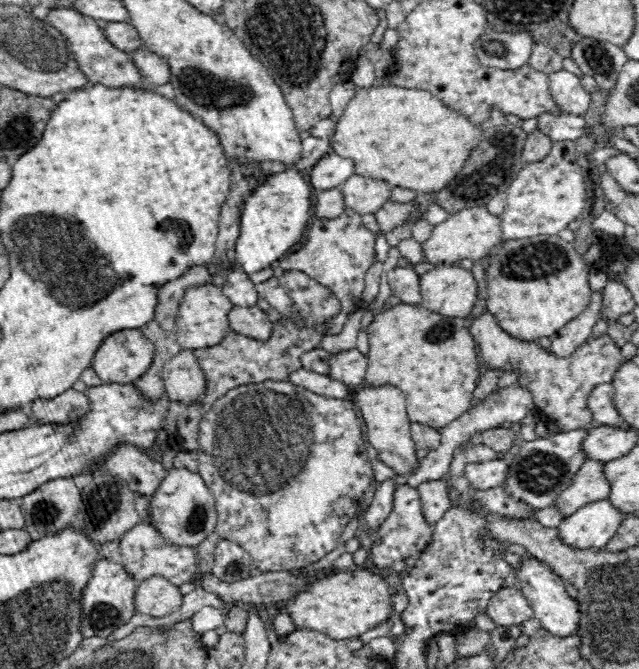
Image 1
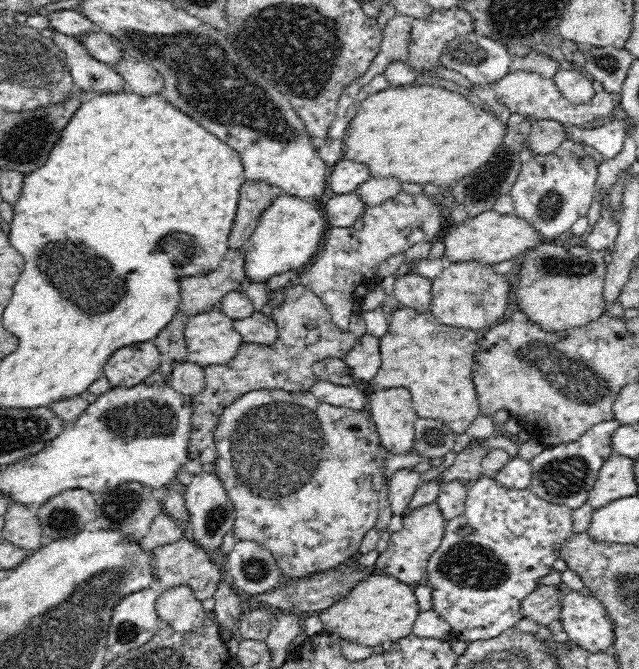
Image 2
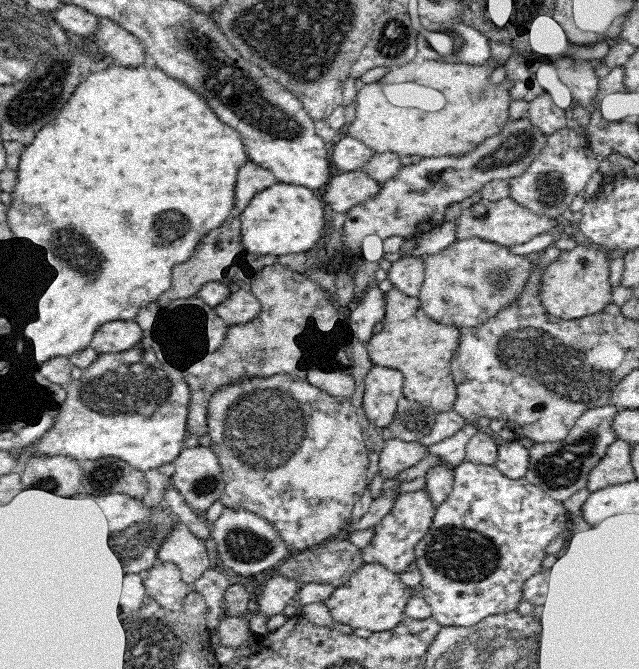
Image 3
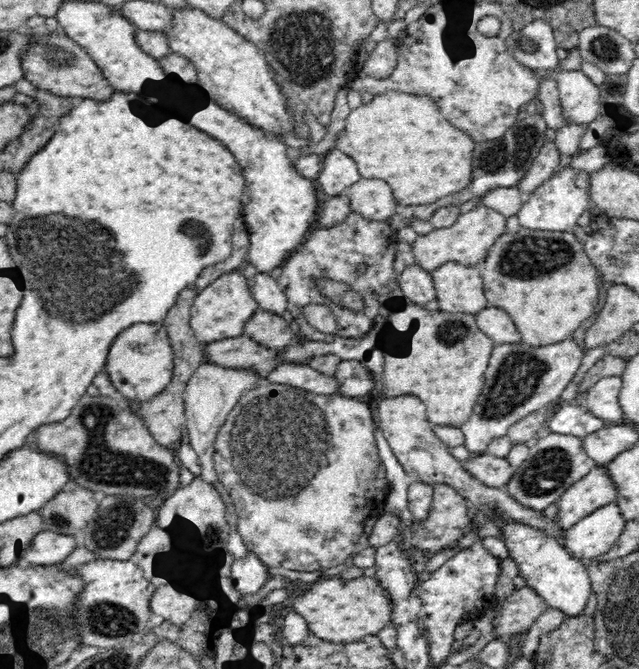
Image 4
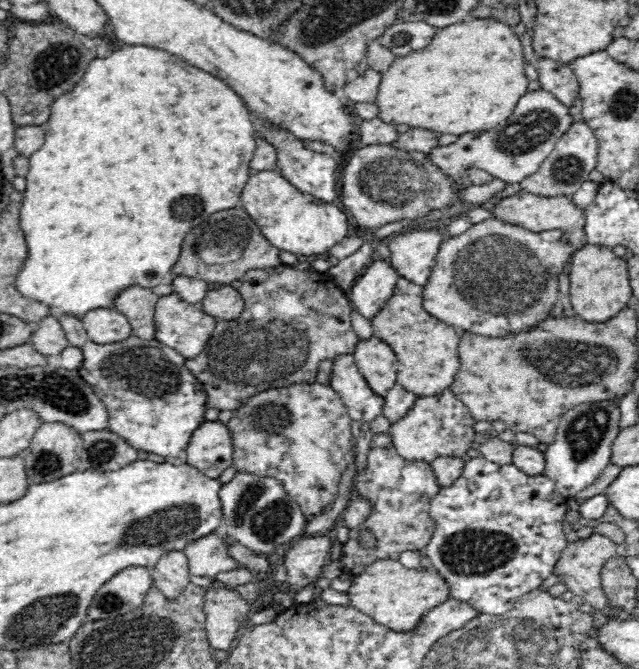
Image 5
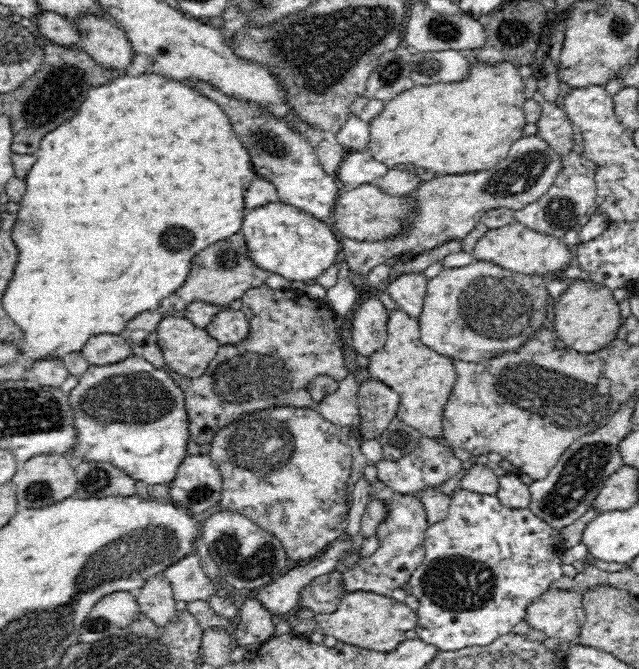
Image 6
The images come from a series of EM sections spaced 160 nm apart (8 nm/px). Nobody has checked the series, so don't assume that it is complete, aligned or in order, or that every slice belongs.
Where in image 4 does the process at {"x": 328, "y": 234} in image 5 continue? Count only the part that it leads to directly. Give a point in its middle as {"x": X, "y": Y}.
{"x": 286, "y": 212}

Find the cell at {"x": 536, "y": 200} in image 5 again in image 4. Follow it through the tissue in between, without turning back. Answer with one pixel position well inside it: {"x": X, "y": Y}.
{"x": 467, "y": 242}

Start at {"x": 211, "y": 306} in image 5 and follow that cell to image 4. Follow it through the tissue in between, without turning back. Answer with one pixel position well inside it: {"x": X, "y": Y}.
{"x": 270, "y": 331}

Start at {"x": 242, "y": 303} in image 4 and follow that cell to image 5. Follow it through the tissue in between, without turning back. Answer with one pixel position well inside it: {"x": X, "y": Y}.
{"x": 184, "y": 326}

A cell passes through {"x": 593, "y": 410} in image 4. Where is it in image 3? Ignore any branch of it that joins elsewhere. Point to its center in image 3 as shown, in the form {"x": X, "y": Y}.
{"x": 638, "y": 389}

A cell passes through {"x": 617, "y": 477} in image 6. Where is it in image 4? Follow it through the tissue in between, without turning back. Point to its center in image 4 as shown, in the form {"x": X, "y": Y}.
{"x": 597, "y": 491}

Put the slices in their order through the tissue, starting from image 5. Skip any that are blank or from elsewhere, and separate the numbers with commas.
5, 6, 3, 2, 1, 4

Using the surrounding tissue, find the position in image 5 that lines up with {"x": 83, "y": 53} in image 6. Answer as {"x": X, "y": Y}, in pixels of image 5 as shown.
{"x": 76, "y": 36}

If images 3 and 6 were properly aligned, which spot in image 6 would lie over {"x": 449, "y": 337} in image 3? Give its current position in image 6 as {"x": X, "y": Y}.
{"x": 446, "y": 366}

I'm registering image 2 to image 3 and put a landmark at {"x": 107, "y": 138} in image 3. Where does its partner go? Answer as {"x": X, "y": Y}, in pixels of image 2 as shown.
{"x": 112, "y": 157}

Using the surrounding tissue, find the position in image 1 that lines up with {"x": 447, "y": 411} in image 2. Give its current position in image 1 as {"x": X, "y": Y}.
{"x": 435, "y": 401}

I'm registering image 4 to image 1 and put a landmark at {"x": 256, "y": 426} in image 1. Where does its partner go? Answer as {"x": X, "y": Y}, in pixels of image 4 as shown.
{"x": 273, "y": 424}

